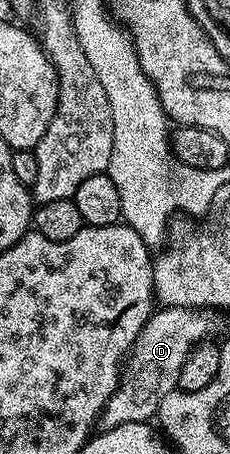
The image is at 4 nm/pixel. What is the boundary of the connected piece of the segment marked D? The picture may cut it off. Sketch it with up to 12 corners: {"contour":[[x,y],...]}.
{"contour":[[159,307],[136,338],[101,427],[153,421],[209,311]]}

